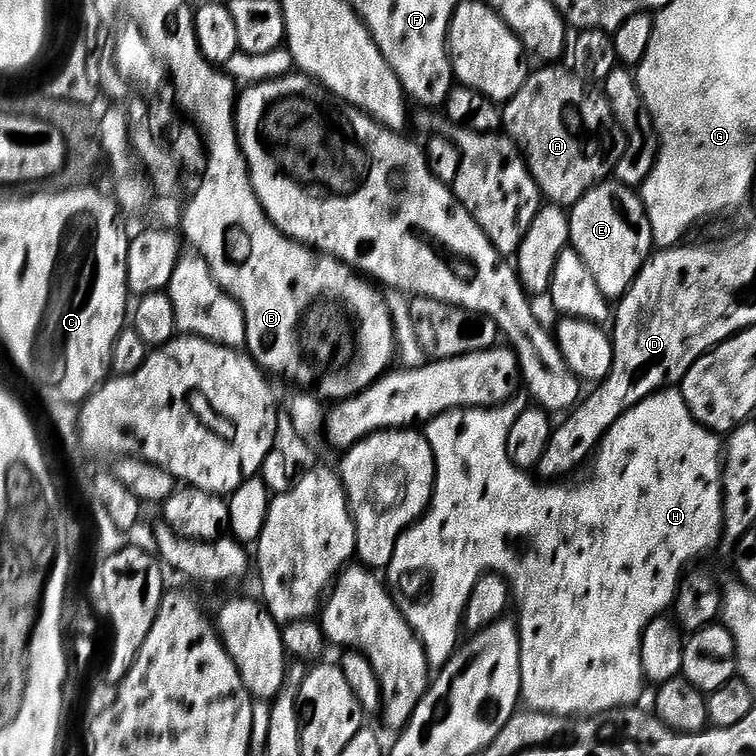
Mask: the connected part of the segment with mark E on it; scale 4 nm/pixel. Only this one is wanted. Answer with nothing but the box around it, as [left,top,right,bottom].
[568,182,654,302]

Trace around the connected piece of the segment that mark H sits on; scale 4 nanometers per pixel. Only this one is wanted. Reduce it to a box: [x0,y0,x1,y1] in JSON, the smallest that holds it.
[386,387,724,718]

